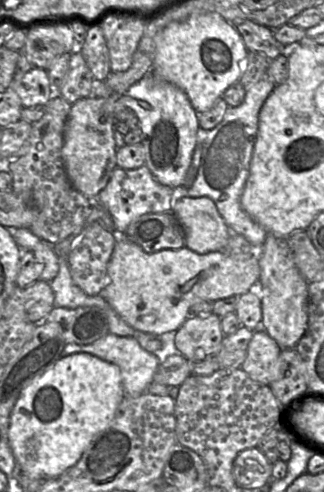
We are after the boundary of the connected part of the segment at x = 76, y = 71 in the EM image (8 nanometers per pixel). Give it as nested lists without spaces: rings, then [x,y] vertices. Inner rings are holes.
[[[71,52],[65,82],[55,94],[73,104],[80,99],[90,97],[93,80],[95,79],[81,52]]]

